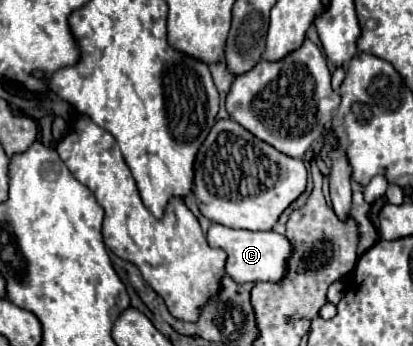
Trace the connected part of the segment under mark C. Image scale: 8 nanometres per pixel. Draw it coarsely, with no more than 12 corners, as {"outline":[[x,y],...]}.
{"outline":[[212,223],[208,245],[228,253],[238,283],[286,275],[292,245],[274,231]]}

